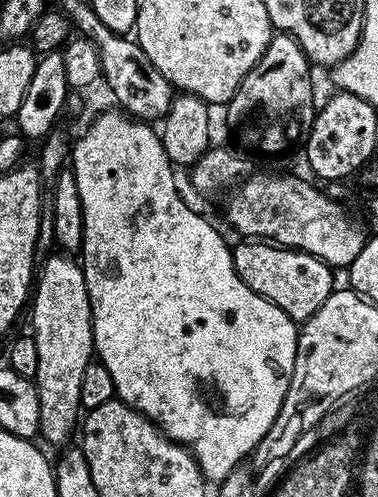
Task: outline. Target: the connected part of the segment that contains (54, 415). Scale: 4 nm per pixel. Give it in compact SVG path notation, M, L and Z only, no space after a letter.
M48 254L43 260L39 265L38 275L34 280L34 291L30 296L30 335L38 346L38 370L34 377L40 407L38 436L48 444L64 446L71 441L68 440L71 436L73 439L77 431L78 421L82 416L82 374L86 374L86 366L94 360L92 303L86 290L84 269L77 261L76 264L72 261L75 259L71 255Z

